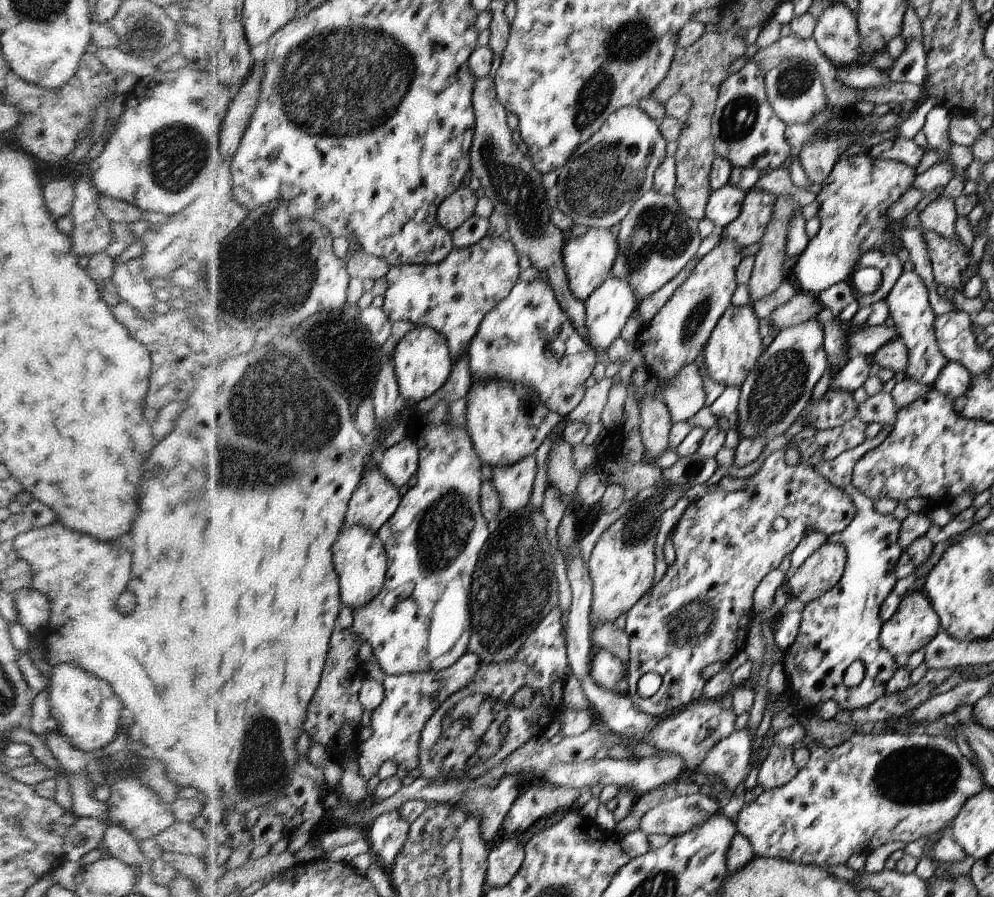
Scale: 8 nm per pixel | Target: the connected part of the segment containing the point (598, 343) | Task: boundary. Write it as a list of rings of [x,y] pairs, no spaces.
[[[610,276],[590,299],[583,302],[586,308],[586,328],[588,328],[588,334],[590,334],[585,339],[590,338],[590,342],[587,342],[587,344],[594,351],[596,348],[598,350],[609,349],[610,344],[618,336],[622,336],[623,329],[627,327],[628,318],[634,314],[636,298],[638,298],[638,293],[636,293],[635,286],[630,281]]]

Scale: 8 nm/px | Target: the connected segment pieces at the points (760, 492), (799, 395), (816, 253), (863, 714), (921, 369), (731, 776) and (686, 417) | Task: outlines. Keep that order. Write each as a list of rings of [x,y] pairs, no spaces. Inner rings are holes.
[[[785,449],[776,450],[772,452],[766,460],[764,460],[762,466],[756,472],[755,475],[750,478],[746,478],[747,483],[743,488],[736,492],[726,492],[722,488],[714,490],[714,492],[706,493],[704,498],[697,498],[694,501],[690,501],[690,505],[682,518],[678,520],[672,534],[672,545],[674,546],[674,552],[676,553],[676,562],[670,566],[668,564],[668,570],[664,574],[664,578],[660,582],[656,582],[648,590],[648,596],[644,596],[644,600],[640,600],[640,604],[636,604],[636,608],[632,608],[626,616],[626,634],[630,636],[629,646],[629,665],[628,665],[628,678],[629,683],[628,694],[634,702],[634,707],[641,712],[650,714],[650,716],[656,719],[661,719],[666,715],[671,715],[672,712],[680,711],[680,708],[687,707],[688,704],[703,698],[702,688],[706,684],[707,680],[702,678],[702,671],[706,666],[714,664],[714,662],[729,662],[730,658],[734,658],[738,652],[742,652],[744,644],[746,644],[746,636],[748,636],[748,614],[752,612],[752,594],[756,590],[756,586],[760,584],[760,580],[770,572],[770,570],[778,569],[780,562],[786,558],[786,556],[792,554],[799,544],[803,542],[804,537],[808,533],[822,532],[823,534],[832,535],[833,533],[843,532],[848,524],[852,523],[855,504],[842,489],[832,485],[826,477],[820,476],[815,468],[812,466],[796,464],[787,464],[787,458],[785,457]],[[646,673],[658,674],[662,677],[662,686],[660,690],[654,694],[651,698],[642,698],[637,690],[637,683]]]
[[[808,320],[780,331],[748,372],[748,378],[740,388],[737,409],[740,438],[762,436],[768,443],[784,434],[810,405],[816,382],[829,368],[824,332],[817,320]]]
[[[868,152],[839,160],[830,172],[830,176],[826,178],[826,182],[822,184],[822,190],[816,198],[816,202],[820,205],[817,214],[820,218],[820,230],[795,264],[794,275],[799,290],[819,296],[822,291],[831,288],[834,284],[846,281],[848,276],[853,274],[854,266],[864,252],[873,249],[886,253],[893,252],[892,236],[894,233],[888,230],[889,219],[886,210],[909,191],[912,184],[915,184],[915,169],[898,160],[870,157]]]
[[[954,667],[948,670],[928,670],[927,674],[916,684],[909,687],[904,692],[896,692],[895,694],[885,693],[882,698],[876,700],[876,703],[868,704],[868,707],[858,708],[858,710],[850,710],[852,720],[860,724],[866,722],[884,722],[890,718],[898,718],[904,716],[906,712],[916,709],[919,704],[922,705],[931,697],[935,697],[934,690],[946,680],[950,678],[954,672],[962,672],[964,674],[966,668]]]
[[[914,270],[912,272],[904,271],[891,294],[887,296],[886,302],[888,302],[890,316],[894,320],[899,338],[906,342],[910,350],[910,363],[906,370],[907,378],[924,386],[933,386],[950,361],[944,356],[936,337],[935,324],[937,320],[934,320],[934,312],[930,306],[926,284],[922,282],[922,278]]]
[[[750,726],[718,742],[702,760],[697,770],[702,774],[712,774],[724,782],[728,790],[735,790],[748,778],[751,771],[753,736],[749,734]]]
[[[694,362],[680,368],[679,375],[664,386],[662,400],[666,402],[674,423],[690,421],[704,406],[704,382]]]

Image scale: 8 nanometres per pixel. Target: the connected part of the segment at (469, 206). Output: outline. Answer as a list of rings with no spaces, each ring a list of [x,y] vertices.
[[[464,186],[456,194],[452,194],[439,211],[439,222],[448,228],[450,232],[455,233],[464,223],[467,223],[474,214],[476,206],[476,194]]]

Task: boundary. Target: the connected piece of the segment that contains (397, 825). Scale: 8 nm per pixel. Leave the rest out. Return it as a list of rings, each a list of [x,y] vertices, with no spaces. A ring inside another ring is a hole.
[[[399,810],[382,814],[382,818],[369,829],[372,852],[380,855],[383,867],[390,872],[396,868],[396,862],[407,847],[411,830],[411,822],[403,818]]]

